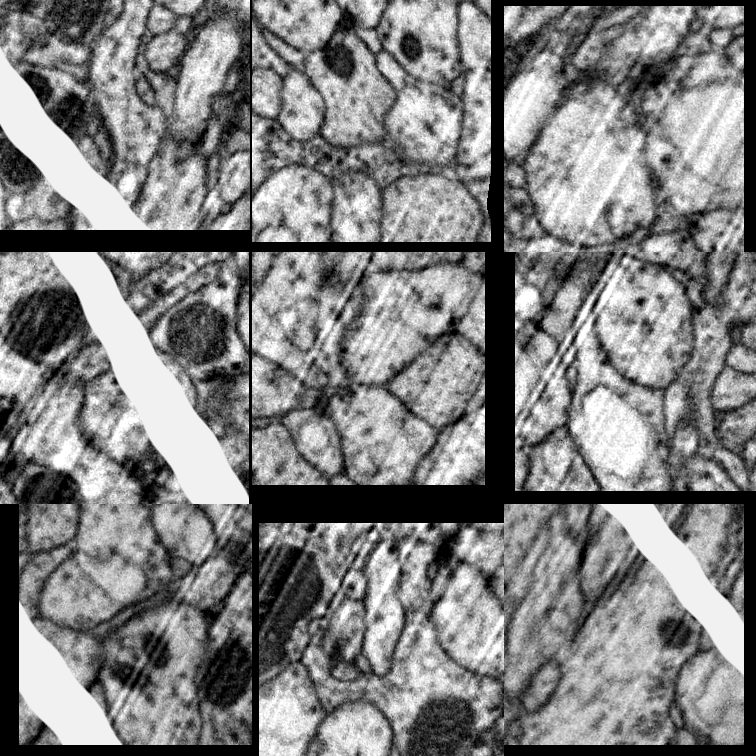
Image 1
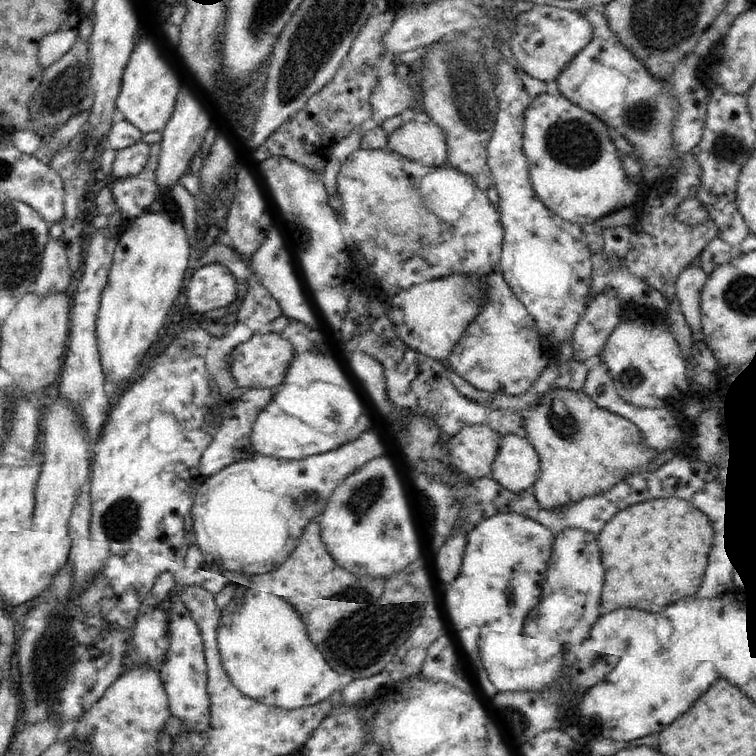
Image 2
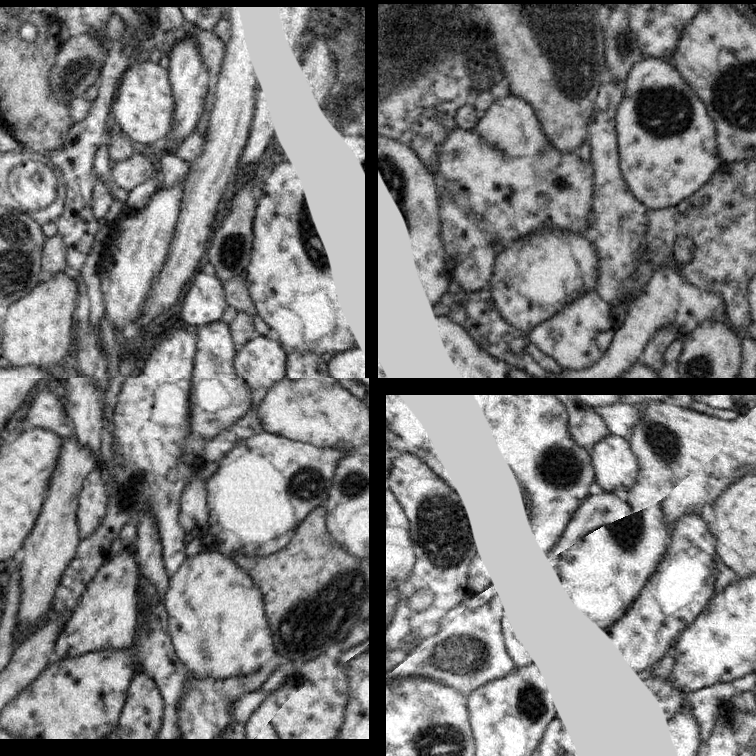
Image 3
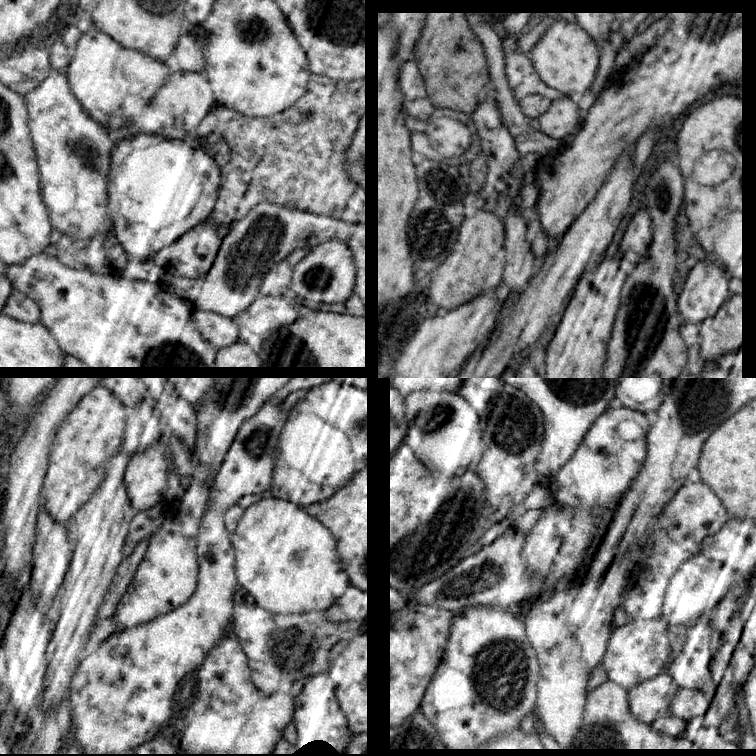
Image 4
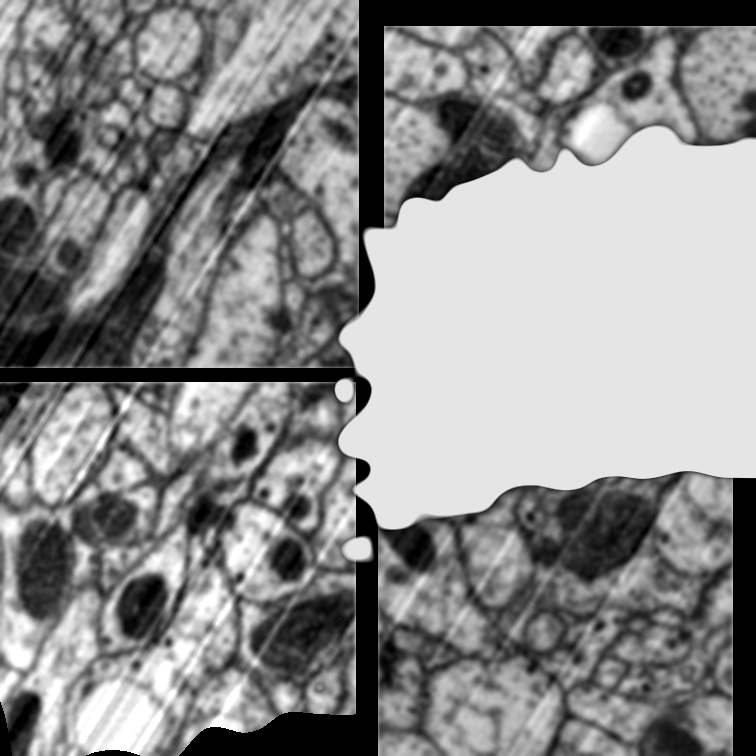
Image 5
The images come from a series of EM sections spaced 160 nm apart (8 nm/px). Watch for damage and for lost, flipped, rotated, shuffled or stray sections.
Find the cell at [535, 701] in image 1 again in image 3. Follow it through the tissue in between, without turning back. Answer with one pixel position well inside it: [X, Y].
[92, 512]

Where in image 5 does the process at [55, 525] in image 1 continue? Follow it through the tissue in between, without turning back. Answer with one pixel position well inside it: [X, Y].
[314, 246]

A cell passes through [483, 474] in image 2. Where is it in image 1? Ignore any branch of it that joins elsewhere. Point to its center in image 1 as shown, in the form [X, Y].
[262, 90]

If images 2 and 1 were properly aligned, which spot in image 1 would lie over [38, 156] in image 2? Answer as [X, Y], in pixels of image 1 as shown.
[76, 44]

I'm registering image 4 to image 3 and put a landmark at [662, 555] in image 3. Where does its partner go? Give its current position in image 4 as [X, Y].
[652, 491]

